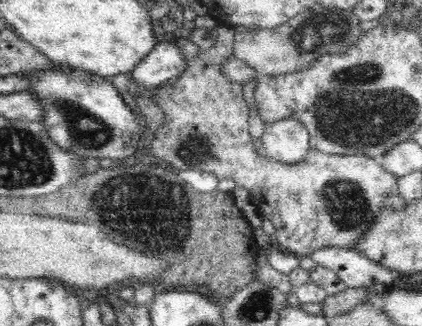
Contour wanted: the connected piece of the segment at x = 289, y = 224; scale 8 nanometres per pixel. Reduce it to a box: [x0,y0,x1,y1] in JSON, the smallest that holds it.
[149,25,400,257]

